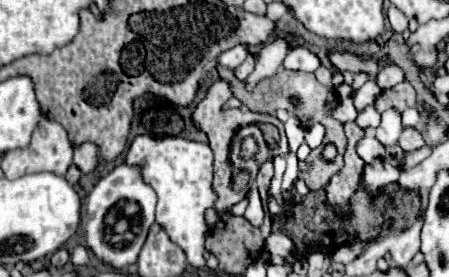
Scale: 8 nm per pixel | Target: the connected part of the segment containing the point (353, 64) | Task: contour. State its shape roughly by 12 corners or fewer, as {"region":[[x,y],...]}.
{"region":[[334,52],[330,60],[340,72],[366,72],[376,78],[378,64],[370,56]]}

